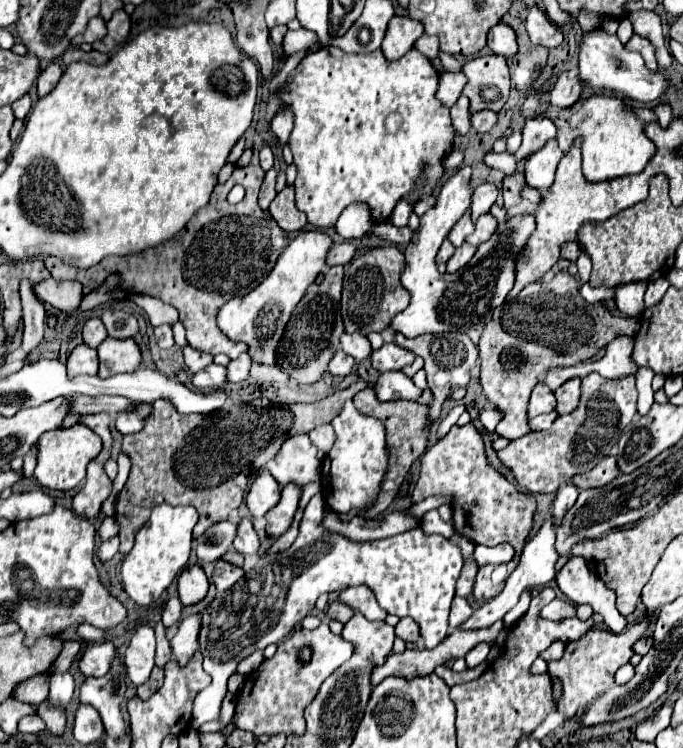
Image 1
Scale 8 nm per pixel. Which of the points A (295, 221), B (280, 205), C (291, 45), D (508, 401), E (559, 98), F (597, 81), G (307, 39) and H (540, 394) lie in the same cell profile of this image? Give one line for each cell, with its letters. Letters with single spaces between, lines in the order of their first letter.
A B
C G
D
E
F
H

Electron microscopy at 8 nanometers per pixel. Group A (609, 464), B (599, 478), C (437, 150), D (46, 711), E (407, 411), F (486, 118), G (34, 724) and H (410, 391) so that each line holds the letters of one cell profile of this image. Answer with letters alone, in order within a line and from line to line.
A B
C
D
E
F
G
H

